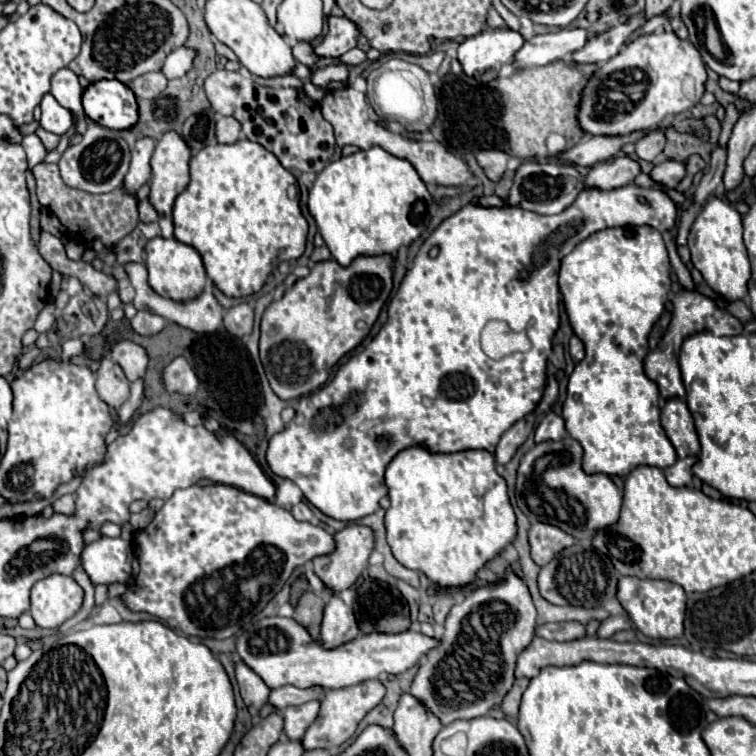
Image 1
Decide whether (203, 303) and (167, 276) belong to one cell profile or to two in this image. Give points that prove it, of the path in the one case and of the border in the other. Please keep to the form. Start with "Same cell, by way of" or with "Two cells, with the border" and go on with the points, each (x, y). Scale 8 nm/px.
Two cells, with the border (144, 262), (149, 274), (148, 282), (160, 296), (177, 301), (191, 300), (196, 298), (198, 294), (201, 294), (205, 287), (208, 286)

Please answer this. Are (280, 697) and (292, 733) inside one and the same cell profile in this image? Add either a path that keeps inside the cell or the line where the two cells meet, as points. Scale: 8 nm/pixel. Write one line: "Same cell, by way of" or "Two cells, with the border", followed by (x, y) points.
Two cells, with the border (281, 711), (284, 711), (288, 706), (299, 706), (300, 704), (305, 704), (306, 702), (312, 700), (320, 701)

